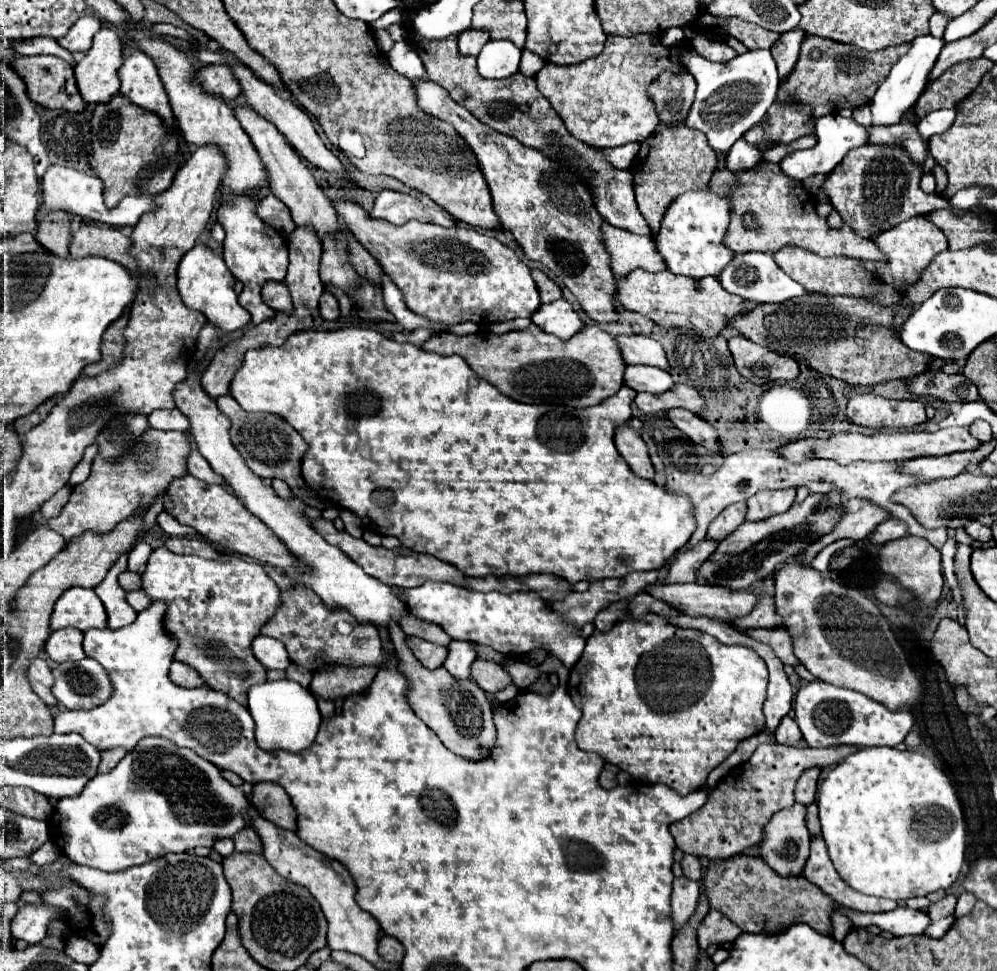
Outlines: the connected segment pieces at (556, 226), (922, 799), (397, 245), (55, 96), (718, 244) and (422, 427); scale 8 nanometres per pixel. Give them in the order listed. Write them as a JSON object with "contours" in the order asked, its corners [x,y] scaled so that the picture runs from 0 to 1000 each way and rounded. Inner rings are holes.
{"contours":[[[[418,82],[416,93],[418,93],[420,109],[428,117],[454,128],[456,134],[460,136],[460,140],[476,157],[480,171],[488,183],[488,192],[492,196],[492,202],[494,202],[494,214],[496,214],[498,222],[503,225],[505,235],[515,241],[519,251],[525,255],[527,264],[531,268],[541,268],[557,284],[561,284],[563,290],[577,303],[579,311],[583,313],[583,317],[589,321],[589,325],[593,330],[597,330],[597,332],[621,330],[619,317],[617,317],[619,286],[613,280],[613,266],[609,264],[609,257],[605,255],[605,243],[603,243],[603,233],[607,227],[599,220],[595,202],[593,202],[591,194],[581,185],[581,181],[569,177],[561,167],[549,163],[545,157],[525,150],[519,142],[513,142],[513,140],[507,140],[507,138],[492,134],[490,130],[480,126],[470,113],[456,107],[440,87],[436,87],[432,82]]],[[[874,768],[874,770],[864,770],[858,777],[850,779],[842,789],[838,789],[831,799],[825,803],[825,807],[821,809],[821,818],[819,818],[819,830],[821,830],[821,842],[823,842],[823,853],[825,853],[825,865],[829,869],[829,877],[831,884],[838,892],[838,896],[842,898],[842,902],[860,919],[866,921],[874,921],[874,923],[882,923],[882,925],[892,925],[898,929],[906,929],[910,925],[918,925],[918,923],[930,923],[932,919],[938,919],[942,915],[952,915],[960,902],[962,896],[966,892],[968,886],[968,842],[966,842],[966,834],[964,828],[960,824],[958,812],[954,807],[954,803],[948,799],[948,795],[944,791],[940,791],[928,777],[918,774],[918,772],[900,772],[900,770],[892,770],[892,768]]],[[[334,206],[340,229],[372,260],[392,288],[400,295],[408,315],[422,325],[448,336],[462,332],[492,334],[533,327],[543,315],[533,278],[519,262],[476,235],[444,235],[410,227],[404,233],[372,225],[360,210]]],[[[15,58],[11,68],[19,74],[23,84],[27,87],[27,97],[33,105],[41,107],[43,111],[51,113],[69,113],[69,115],[81,115],[85,111],[85,105],[77,93],[73,70],[57,60],[57,58]]],[[[713,194],[687,198],[667,218],[663,237],[657,243],[659,260],[665,264],[669,276],[675,282],[691,286],[721,284],[723,278],[733,270],[735,260],[725,251],[731,233],[731,206],[717,200]]],[[[338,338],[338,340],[304,340],[288,348],[284,356],[270,356],[260,360],[250,360],[246,365],[244,377],[238,381],[232,393],[232,408],[248,424],[272,424],[288,433],[310,457],[304,470],[302,488],[306,496],[324,513],[334,515],[336,521],[350,523],[354,529],[364,533],[368,542],[380,550],[392,550],[402,556],[402,560],[414,568],[432,571],[470,593],[488,591],[555,591],[559,595],[577,601],[581,597],[597,599],[605,595],[627,593],[635,587],[659,587],[663,585],[681,564],[689,560],[697,546],[697,533],[693,529],[693,515],[689,511],[679,511],[667,501],[639,492],[625,470],[619,465],[615,449],[621,439],[633,435],[633,414],[637,404],[625,398],[617,408],[605,412],[603,416],[587,422],[575,422],[567,418],[547,418],[547,416],[523,416],[505,408],[494,395],[476,387],[470,375],[462,367],[440,367],[426,363],[414,354],[400,354],[372,338]]]]}

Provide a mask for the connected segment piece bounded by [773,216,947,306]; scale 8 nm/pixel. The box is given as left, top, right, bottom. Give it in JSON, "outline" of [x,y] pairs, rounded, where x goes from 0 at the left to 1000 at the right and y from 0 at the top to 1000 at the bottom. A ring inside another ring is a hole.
{"outline":[[[920,222],[914,227],[904,229],[902,233],[884,239],[878,245],[878,251],[890,264],[888,270],[870,270],[858,266],[823,266],[813,257],[805,257],[799,253],[785,253],[775,262],[781,276],[797,286],[805,297],[811,301],[825,301],[825,303],[850,303],[858,307],[880,307],[884,313],[894,315],[908,305],[908,295],[920,290],[924,278],[950,255],[948,241],[928,222]]]}

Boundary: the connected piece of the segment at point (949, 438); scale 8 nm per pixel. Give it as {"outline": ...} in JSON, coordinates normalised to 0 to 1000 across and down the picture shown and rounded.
{"outline":[[[944,441],[936,445],[896,445],[896,447],[878,447],[878,449],[868,449],[868,447],[854,447],[854,445],[844,445],[836,447],[831,451],[801,451],[791,457],[781,459],[781,470],[787,470],[789,474],[801,478],[809,472],[827,472],[827,474],[838,474],[840,478],[854,478],[860,474],[868,476],[906,476],[922,470],[946,470],[946,468],[956,468],[956,465],[968,465],[968,463],[978,463],[982,461],[984,455],[978,453],[970,441]]]}

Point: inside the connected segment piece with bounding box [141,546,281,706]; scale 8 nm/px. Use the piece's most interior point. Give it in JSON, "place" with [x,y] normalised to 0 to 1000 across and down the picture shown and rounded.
{"place":[217,625]}

